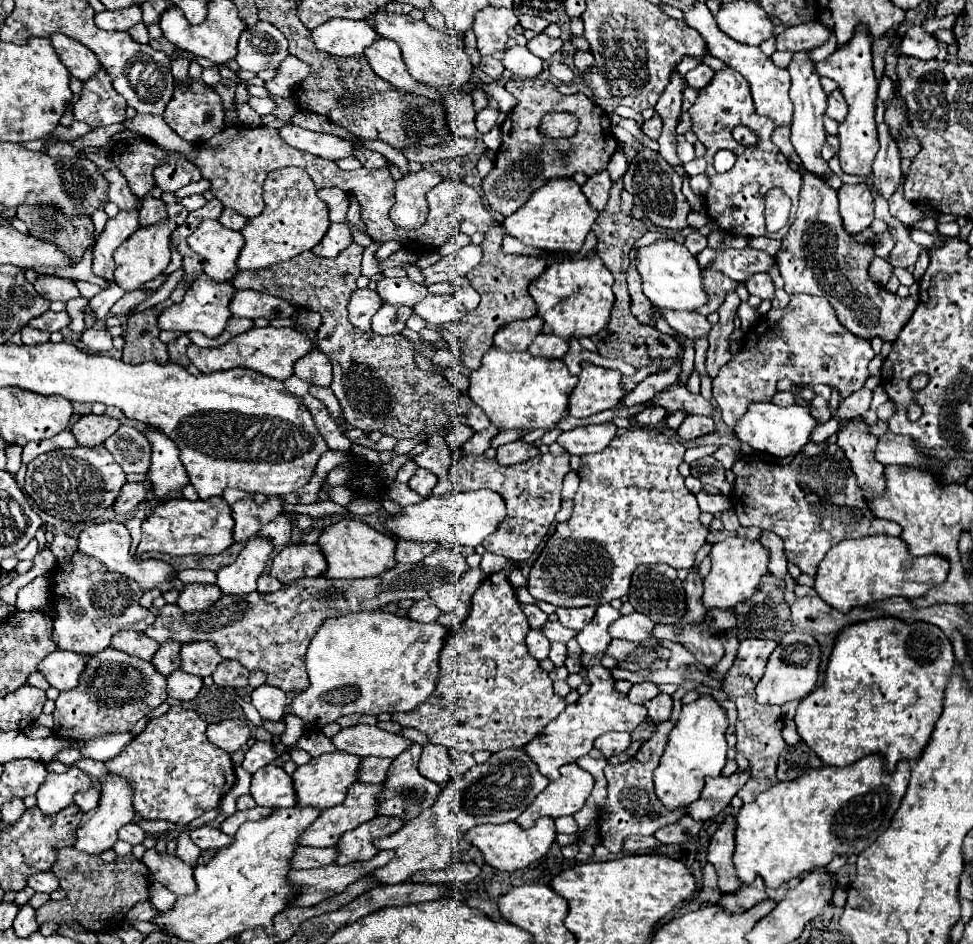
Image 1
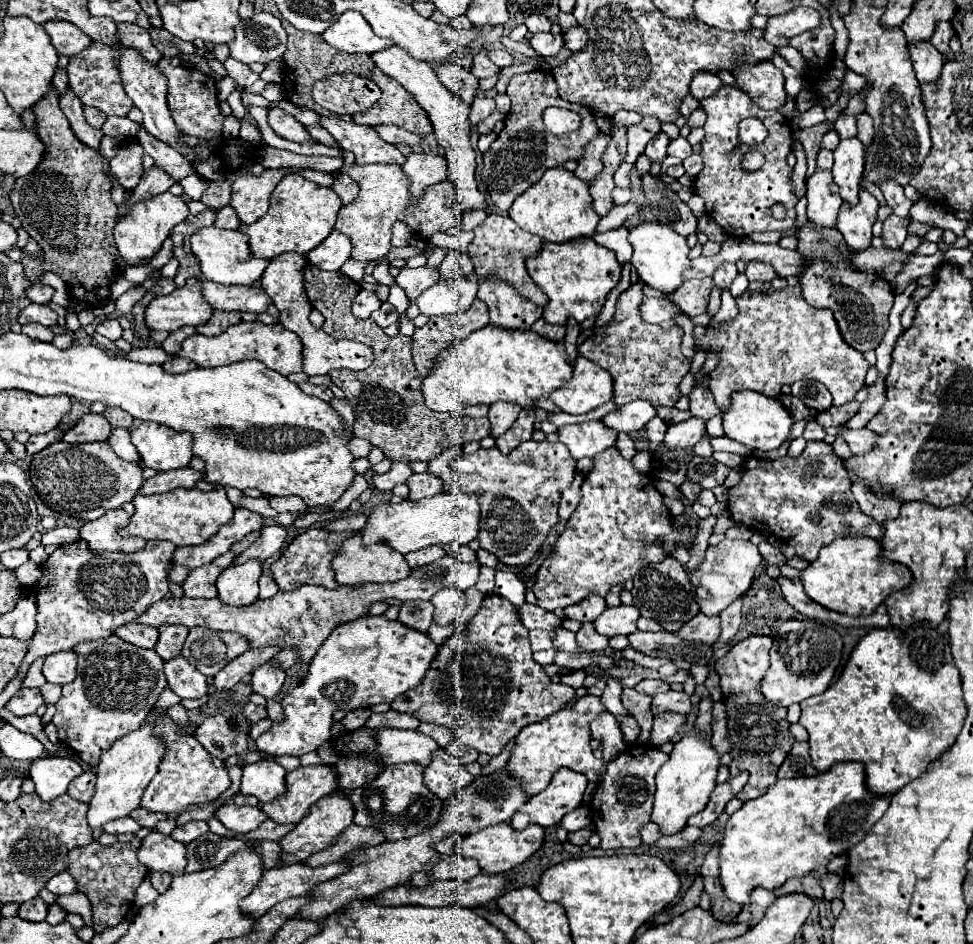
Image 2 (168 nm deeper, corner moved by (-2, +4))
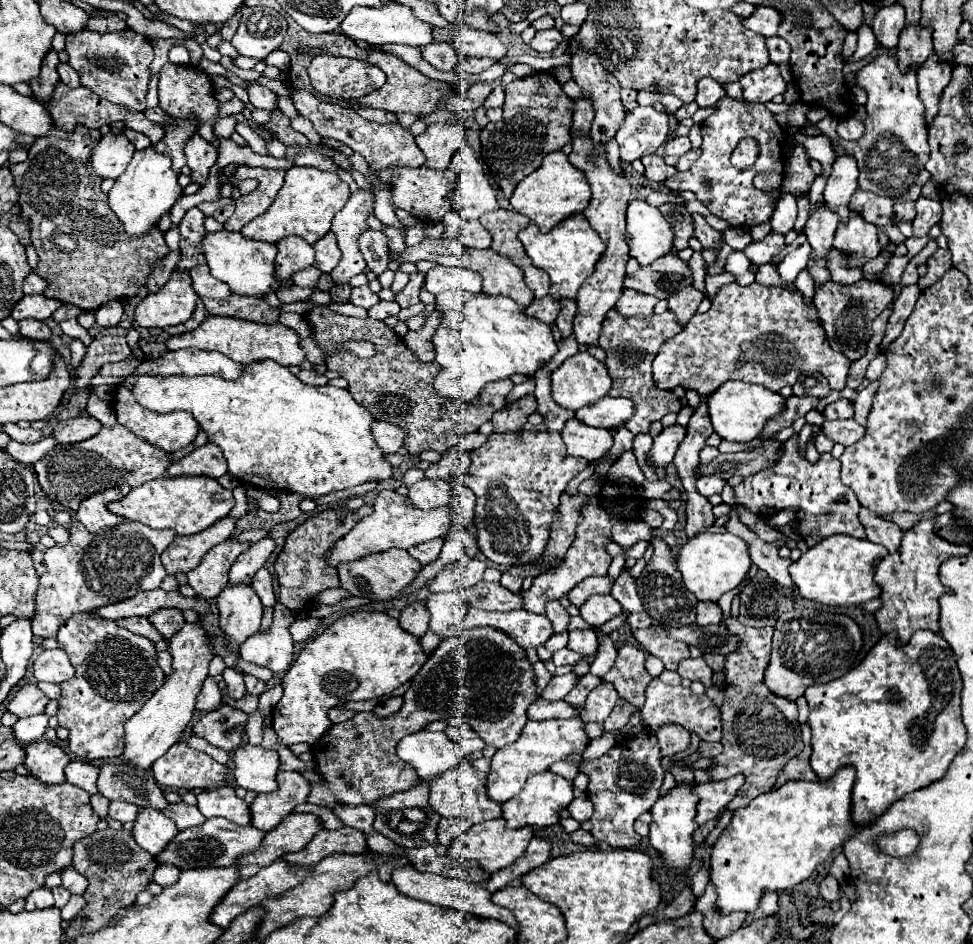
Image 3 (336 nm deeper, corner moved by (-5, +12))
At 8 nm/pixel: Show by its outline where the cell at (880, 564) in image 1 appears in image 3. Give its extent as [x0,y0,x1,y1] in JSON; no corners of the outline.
[788,534,882,606]

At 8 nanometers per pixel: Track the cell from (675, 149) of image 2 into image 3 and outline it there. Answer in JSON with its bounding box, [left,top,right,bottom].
[664,136,690,156]

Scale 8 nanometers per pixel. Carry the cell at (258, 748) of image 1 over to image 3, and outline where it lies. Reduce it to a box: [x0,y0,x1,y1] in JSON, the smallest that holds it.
[272,610,428,746]

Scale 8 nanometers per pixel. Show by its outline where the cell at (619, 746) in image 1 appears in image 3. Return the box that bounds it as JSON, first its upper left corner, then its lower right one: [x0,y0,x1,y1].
[580,684,618,722]

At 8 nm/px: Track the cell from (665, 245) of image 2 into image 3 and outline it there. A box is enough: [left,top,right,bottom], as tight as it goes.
[626,198,672,266]

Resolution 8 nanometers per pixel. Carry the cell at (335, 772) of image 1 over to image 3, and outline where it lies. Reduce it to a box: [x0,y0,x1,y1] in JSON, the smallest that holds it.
[250,772,310,832]

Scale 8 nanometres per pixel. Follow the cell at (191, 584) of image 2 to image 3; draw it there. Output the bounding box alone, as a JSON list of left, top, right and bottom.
[188,538,248,598]

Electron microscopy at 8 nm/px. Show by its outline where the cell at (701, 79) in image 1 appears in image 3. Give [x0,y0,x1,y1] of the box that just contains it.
[696,78,726,108]

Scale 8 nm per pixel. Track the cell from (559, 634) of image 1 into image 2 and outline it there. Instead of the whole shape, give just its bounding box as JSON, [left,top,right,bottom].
[519,604,563,634]

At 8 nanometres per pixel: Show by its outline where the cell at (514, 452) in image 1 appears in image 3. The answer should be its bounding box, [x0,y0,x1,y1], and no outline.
[492,394,536,434]

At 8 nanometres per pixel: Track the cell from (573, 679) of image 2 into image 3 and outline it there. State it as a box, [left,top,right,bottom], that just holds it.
[542,672,576,700]

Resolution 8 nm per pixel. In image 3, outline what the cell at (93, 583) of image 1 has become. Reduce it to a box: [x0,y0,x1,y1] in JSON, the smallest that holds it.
[30,518,176,638]

